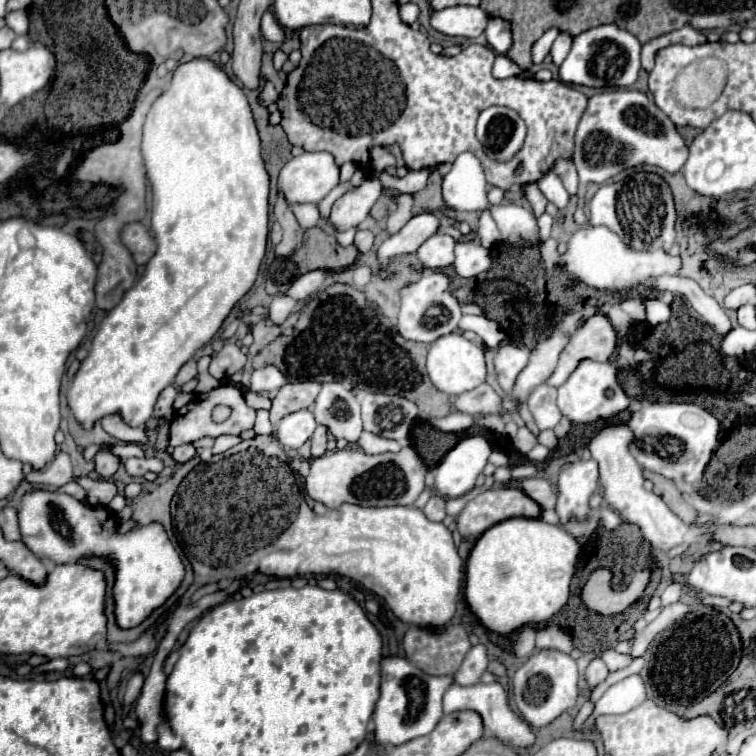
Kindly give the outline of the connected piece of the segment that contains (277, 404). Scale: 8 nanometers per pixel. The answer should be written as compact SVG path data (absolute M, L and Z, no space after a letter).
M304 381L304 383L286 383L284 387L280 387L278 395L272 399L272 409L270 409L270 421L272 425L276 425L282 417L300 411L300 409L308 409L316 395L320 391L320 383L318 381Z

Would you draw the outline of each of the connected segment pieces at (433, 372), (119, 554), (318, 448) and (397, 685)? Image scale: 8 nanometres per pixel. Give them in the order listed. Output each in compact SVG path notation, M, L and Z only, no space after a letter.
M460 333L444 335L430 345L428 357L426 357L426 369L428 369L430 381L434 383L434 387L438 387L442 393L446 393L450 397L458 397L466 391L476 389L478 385L482 385L486 381L484 347L468 341Z
M32 489L20 497L18 523L22 543L36 557L48 557L54 563L74 563L84 555L106 555L112 559L116 565L116 621L122 629L142 623L184 579L184 565L168 535L156 523L118 535L116 517L108 507L92 507L66 493L46 489Z
M318 425L314 435L312 435L312 457L324 455L324 451L326 451L326 435L328 435L328 427Z
M388 657L382 659L382 685L380 699L374 711L374 733L378 743L402 745L416 737L428 735L442 719L442 691L452 683L452 679L426 675L422 669L414 667L408 659Z

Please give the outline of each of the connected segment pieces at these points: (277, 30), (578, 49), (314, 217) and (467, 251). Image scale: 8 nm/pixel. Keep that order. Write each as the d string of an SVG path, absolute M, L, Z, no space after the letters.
M266 13L260 23L260 33L264 39L284 39L284 31L274 19L274 13Z
M602 25L574 37L572 49L560 65L560 77L564 83L588 85L588 87L630 87L640 71L642 43L614 25Z
M296 203L296 205L292 205L292 211L294 211L294 215L296 215L302 229L316 227L316 223L320 219L318 207L314 203Z
M460 241L456 243L456 259L454 259L454 271L464 277L476 277L484 271L490 269L492 259L490 259L490 251L484 249L480 243L474 241Z

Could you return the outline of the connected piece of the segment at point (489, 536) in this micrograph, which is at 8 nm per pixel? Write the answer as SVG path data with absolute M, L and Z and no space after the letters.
M506 519L476 541L466 563L464 597L486 629L508 637L522 625L548 621L566 605L578 553L578 541L556 525L542 519Z

